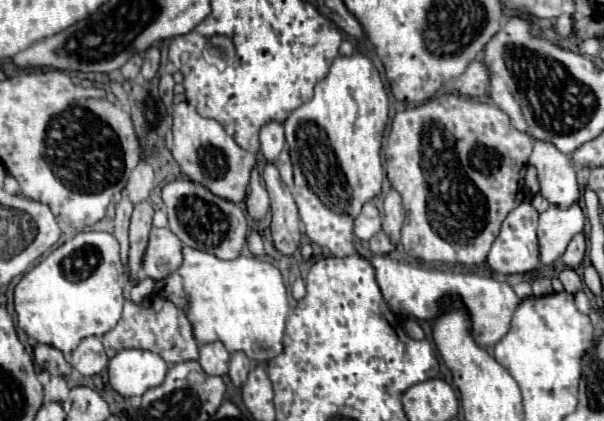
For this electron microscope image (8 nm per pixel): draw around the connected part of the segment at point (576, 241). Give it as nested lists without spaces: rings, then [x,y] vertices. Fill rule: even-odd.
[[[577,233],[571,239],[571,243],[569,243],[569,247],[567,247],[567,251],[563,253],[561,259],[563,259],[563,263],[567,267],[577,269],[581,265],[581,261],[583,261],[583,255],[585,255],[585,235],[583,233]]]

